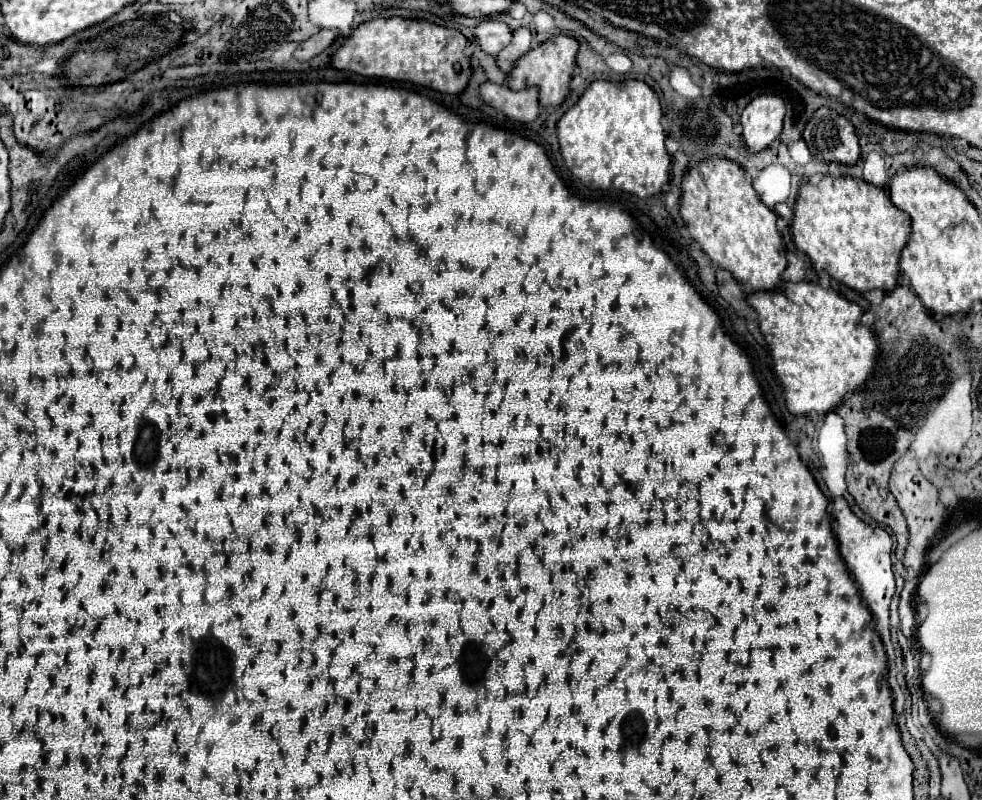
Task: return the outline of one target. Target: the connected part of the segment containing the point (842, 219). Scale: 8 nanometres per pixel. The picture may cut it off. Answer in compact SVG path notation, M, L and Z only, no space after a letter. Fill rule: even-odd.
M826 175L820 183L804 181L796 197L790 229L796 247L812 259L814 269L826 271L856 291L880 289L886 293L896 287L910 217L892 205L886 189L844 175Z

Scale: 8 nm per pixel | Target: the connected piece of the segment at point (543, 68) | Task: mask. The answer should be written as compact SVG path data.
M556 35L544 41L542 45L526 51L516 63L514 69L508 73L508 87L510 89L524 89L524 87L538 87L538 103L542 107L558 107L568 95L568 83L572 79L572 69L576 65L578 41L568 35Z

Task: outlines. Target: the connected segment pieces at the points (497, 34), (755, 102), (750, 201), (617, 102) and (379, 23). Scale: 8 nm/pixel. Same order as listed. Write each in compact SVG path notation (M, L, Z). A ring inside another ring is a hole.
M486 19L476 25L474 37L484 53L496 55L504 45L508 45L508 39L512 39L512 31L508 25L500 23L500 21Z
M774 93L756 95L742 111L742 139L750 151L762 151L780 137L786 107Z
M704 157L704 161L692 165L682 179L680 215L702 251L716 261L718 267L730 271L736 281L754 291L776 289L782 283L780 275L786 269L786 251L776 229L776 213L758 199L752 183L746 181L746 171L738 163L732 163L726 157Z
M594 81L556 125L564 165L590 189L618 189L636 197L658 195L670 175L660 117L658 95L644 81Z
M400 17L370 19L362 23L346 43L332 55L334 69L352 71L364 77L384 77L392 81L412 81L440 93L456 95L464 91L472 77L470 59L464 55L468 39L456 31L428 21L408 21Z

